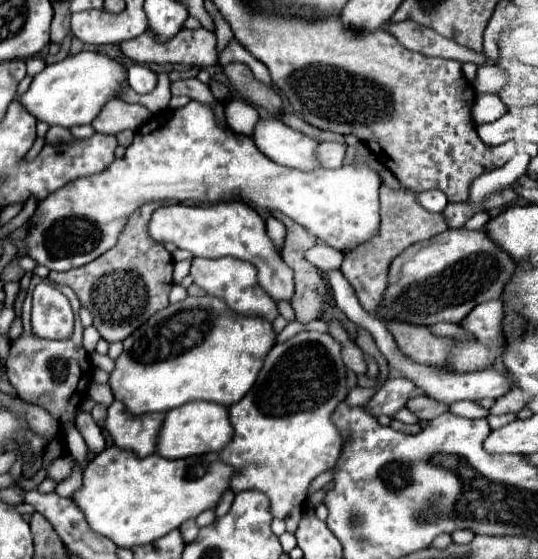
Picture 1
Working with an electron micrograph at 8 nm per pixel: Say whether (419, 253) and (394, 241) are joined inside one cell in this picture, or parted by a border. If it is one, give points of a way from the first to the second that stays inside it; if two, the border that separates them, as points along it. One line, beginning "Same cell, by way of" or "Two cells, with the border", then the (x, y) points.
Two cells, with the border (377, 315), (377, 309), (381, 306), (383, 295), (388, 285), (387, 275), (392, 260), (410, 246), (429, 240), (448, 229)

